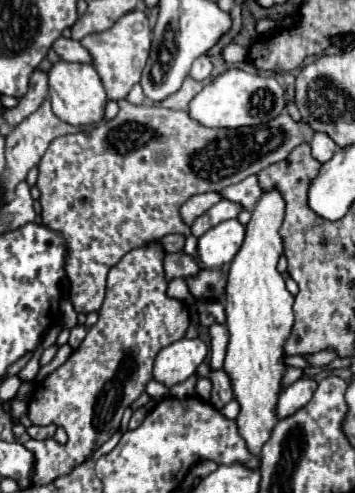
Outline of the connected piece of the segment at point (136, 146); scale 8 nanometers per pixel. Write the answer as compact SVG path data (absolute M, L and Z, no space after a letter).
M126 100L118 102L120 104L120 112L116 118L92 128L92 130L86 130L86 132L76 132L76 134L68 134L68 136L62 136L62 138L56 138L50 148L46 150L46 154L42 156L40 164L38 164L38 190L40 190L40 204L42 204L42 224L54 232L58 232L62 238L64 238L64 244L66 244L66 262L64 262L64 270L66 270L66 276L70 280L70 300L72 300L72 306L76 312L82 312L82 314L90 314L90 312L98 312L102 302L104 302L104 288L106 288L106 274L112 266L116 266L120 262L120 258L124 254L128 254L130 250L134 248L140 248L142 244L150 242L150 240L160 240L162 236L166 234L182 234L182 236L190 236L190 228L176 228L178 226L184 226L182 222L182 216L180 216L180 208L182 204L194 196L194 194L200 194L200 192L220 192L224 190L226 186L230 184L236 184L252 174L258 174L260 170L264 170L266 166L274 164L274 162L280 162L284 160L292 148L296 148L298 144L302 142L308 142L310 136L314 134L314 130L306 124L306 122L294 122L286 112L280 114L278 118L266 122L266 124L258 124L258 126L248 126L248 128L238 128L238 130L210 130L208 126L202 126L200 122L194 122L194 118L190 118L190 114L182 112L182 110L168 110L168 108L158 108L158 106L148 106L148 104L142 104L142 106L134 106L134 104L128 104Z

